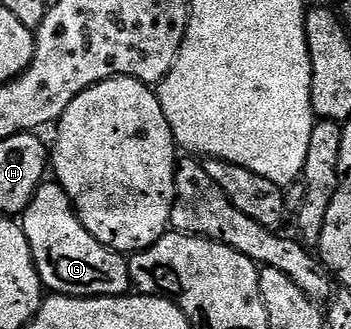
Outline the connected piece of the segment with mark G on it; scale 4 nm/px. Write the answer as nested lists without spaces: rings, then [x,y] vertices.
[[[47,181],[36,189],[21,216],[21,226],[29,241],[39,280],[48,292],[96,299],[117,297],[132,290],[128,256],[101,245],[101,241],[85,229],[71,199],[58,182]]]

